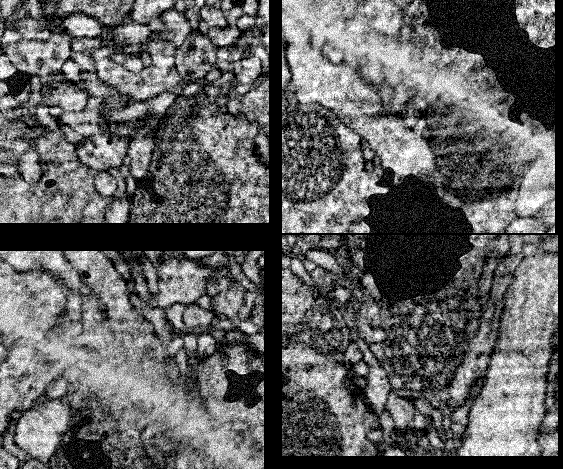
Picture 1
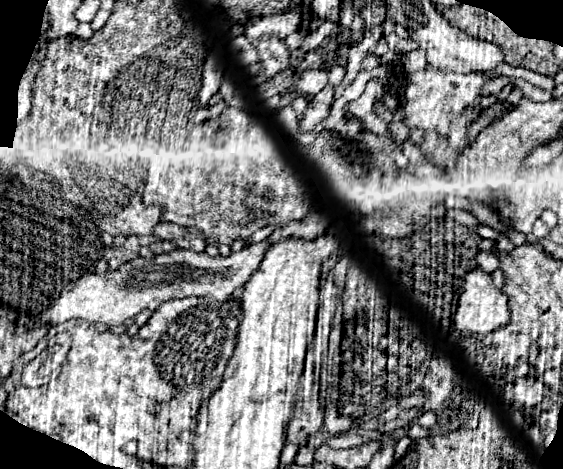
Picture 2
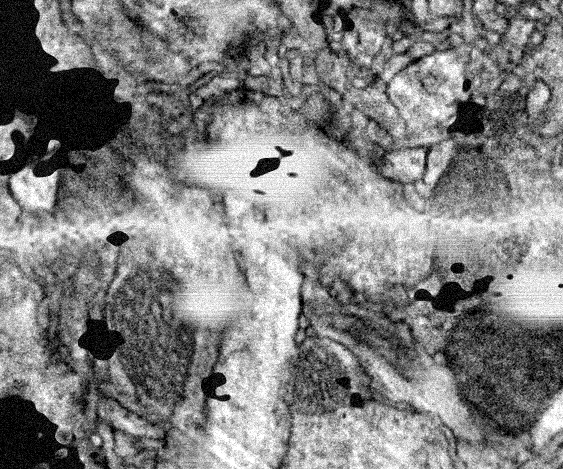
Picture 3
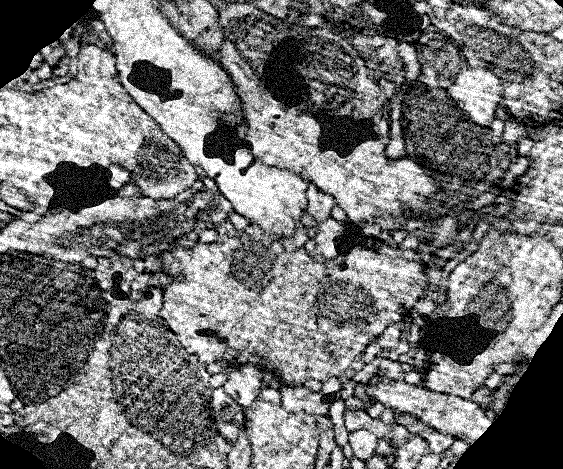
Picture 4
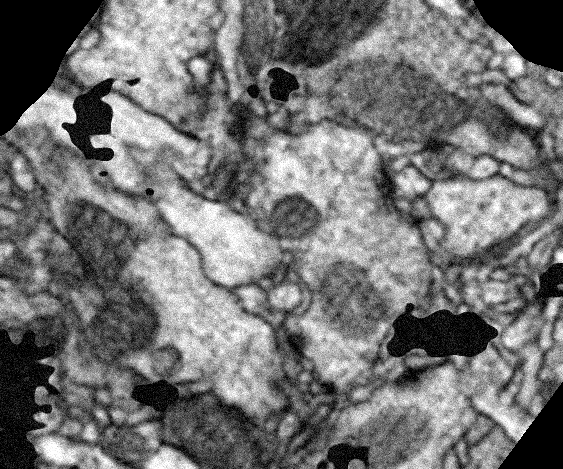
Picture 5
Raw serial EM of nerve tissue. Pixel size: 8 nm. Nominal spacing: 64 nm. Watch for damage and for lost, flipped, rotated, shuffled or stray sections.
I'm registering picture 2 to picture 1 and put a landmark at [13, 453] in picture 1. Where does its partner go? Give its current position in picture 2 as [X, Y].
[496, 334]

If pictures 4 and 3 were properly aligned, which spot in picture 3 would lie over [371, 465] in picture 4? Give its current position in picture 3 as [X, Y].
[383, 15]

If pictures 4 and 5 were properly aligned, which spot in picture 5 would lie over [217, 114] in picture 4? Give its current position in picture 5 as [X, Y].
[160, 177]

